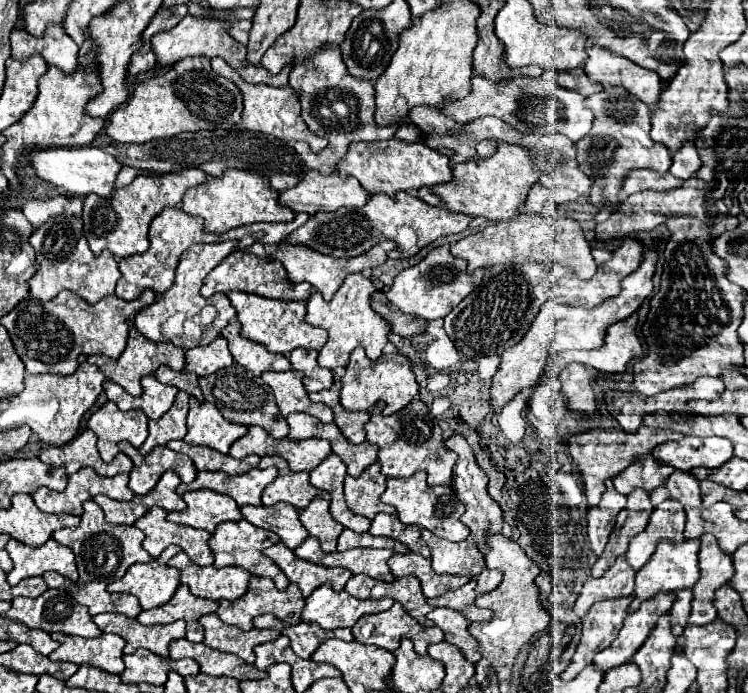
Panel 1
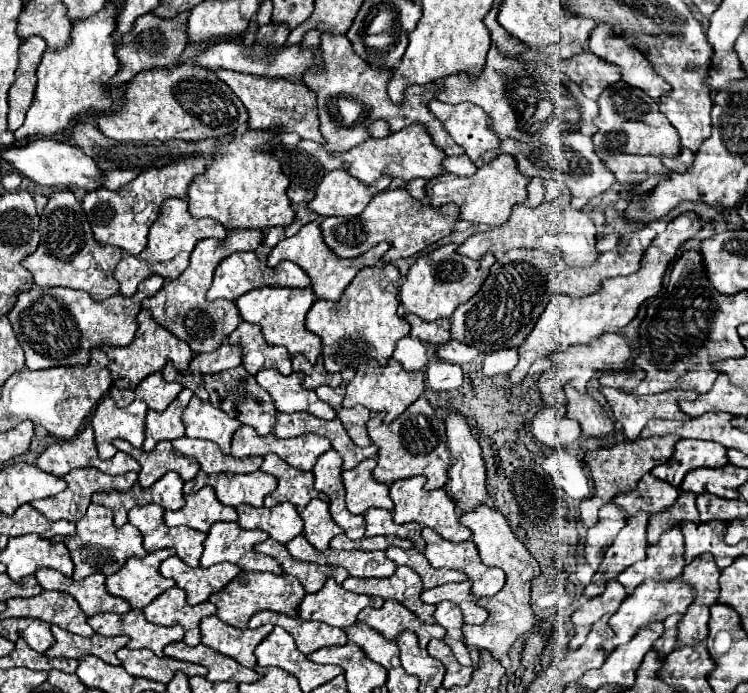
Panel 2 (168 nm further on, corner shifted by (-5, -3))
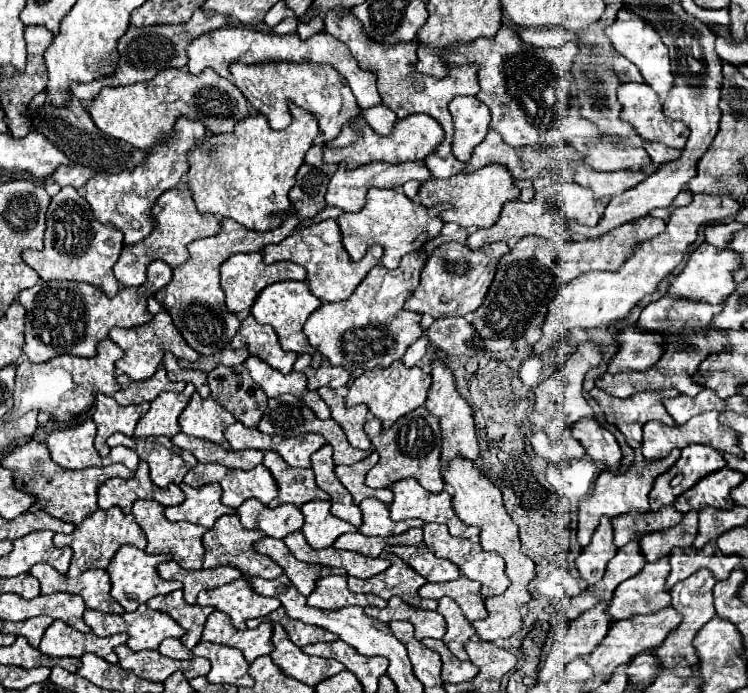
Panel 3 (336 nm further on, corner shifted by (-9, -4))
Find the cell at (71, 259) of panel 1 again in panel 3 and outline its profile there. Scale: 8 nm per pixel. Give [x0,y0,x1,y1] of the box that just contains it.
[23,187,123,297]

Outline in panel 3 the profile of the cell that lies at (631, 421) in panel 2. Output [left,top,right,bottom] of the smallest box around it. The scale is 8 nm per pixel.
[591,387,679,449]

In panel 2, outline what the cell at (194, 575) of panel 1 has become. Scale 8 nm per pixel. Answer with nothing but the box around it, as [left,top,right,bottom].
[159,556,239,604]

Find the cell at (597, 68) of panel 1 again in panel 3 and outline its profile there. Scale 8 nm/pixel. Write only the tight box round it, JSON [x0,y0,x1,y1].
[605,11,673,95]

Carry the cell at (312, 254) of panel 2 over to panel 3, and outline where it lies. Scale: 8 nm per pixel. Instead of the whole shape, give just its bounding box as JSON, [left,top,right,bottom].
[263,219,383,303]

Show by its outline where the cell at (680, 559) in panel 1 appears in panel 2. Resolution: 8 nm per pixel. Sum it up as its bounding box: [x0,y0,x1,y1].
[601,578,693,654]

